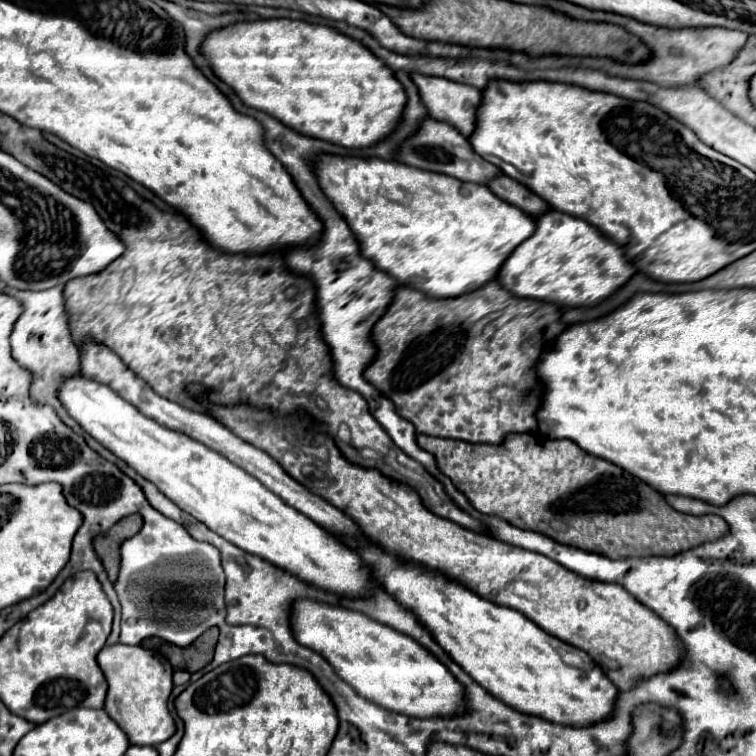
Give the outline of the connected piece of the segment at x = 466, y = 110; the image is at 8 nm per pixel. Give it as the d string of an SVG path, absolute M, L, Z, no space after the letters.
M412 75L412 81L420 91L428 115L434 115L434 119L446 119L446 123L454 123L454 127L466 131L466 135L474 131L476 109L482 99L480 89L432 75Z

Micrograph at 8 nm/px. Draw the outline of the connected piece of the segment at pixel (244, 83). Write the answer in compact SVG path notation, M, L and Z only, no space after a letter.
M296 19L238 21L212 29L200 43L200 53L212 71L228 83L248 107L260 109L304 135L342 147L370 147L384 139L394 131L406 105L406 91L394 71L374 57L368 47L326 25Z

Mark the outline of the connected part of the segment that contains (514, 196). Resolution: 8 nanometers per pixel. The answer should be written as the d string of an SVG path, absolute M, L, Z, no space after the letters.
M504 175L504 177L492 177L492 179L488 179L486 187L488 187L494 195L498 195L500 199L516 205L518 209L526 211L528 215L540 215L540 213L544 213L544 211L550 209L544 199L540 199L540 197L534 195L528 187L524 187L522 183L510 179L510 177L506 177L506 175Z

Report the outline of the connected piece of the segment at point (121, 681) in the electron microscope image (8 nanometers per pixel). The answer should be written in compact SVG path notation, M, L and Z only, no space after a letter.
M140 645L102 647L98 653L98 665L106 677L108 693L104 701L104 711L118 723L118 727L128 735L132 745L152 745L166 741L174 733L174 719L168 713L168 697L172 691L172 667L154 651Z

